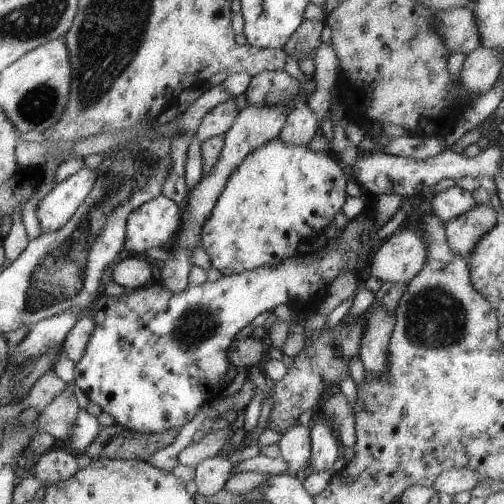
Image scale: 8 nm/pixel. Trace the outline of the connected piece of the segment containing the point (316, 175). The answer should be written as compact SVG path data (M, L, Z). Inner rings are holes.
M278 138L248 155L229 176L210 218L202 227L200 238L211 266L223 275L235 275L261 266L275 265L298 254L298 245L303 241L312 241L316 232L324 230L346 202L348 176L338 164L339 161L333 154L317 153L307 146L285 145Z

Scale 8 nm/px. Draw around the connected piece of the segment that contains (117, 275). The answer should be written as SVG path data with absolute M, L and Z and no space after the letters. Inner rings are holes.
M134 256L120 260L111 270L112 280L127 291L145 287L152 280L152 268L147 261Z

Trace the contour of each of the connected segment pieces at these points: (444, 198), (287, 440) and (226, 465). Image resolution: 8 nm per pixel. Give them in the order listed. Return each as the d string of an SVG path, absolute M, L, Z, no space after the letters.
M454 185L434 194L430 202L430 206L432 206L430 212L445 223L447 220L460 216L464 211L468 212L476 204L476 199L470 191Z
M292 425L285 433L277 446L280 456L288 463L287 472L296 472L303 476L307 473L311 457L311 434L306 425Z
M219 456L204 459L195 468L194 482L197 484L198 494L202 496L214 496L220 490L224 491L224 485L231 477L235 462Z

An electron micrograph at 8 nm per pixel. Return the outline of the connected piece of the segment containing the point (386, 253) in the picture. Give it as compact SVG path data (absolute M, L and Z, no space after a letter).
M402 229L383 239L371 254L370 274L383 283L407 285L422 270L427 248L422 237Z

